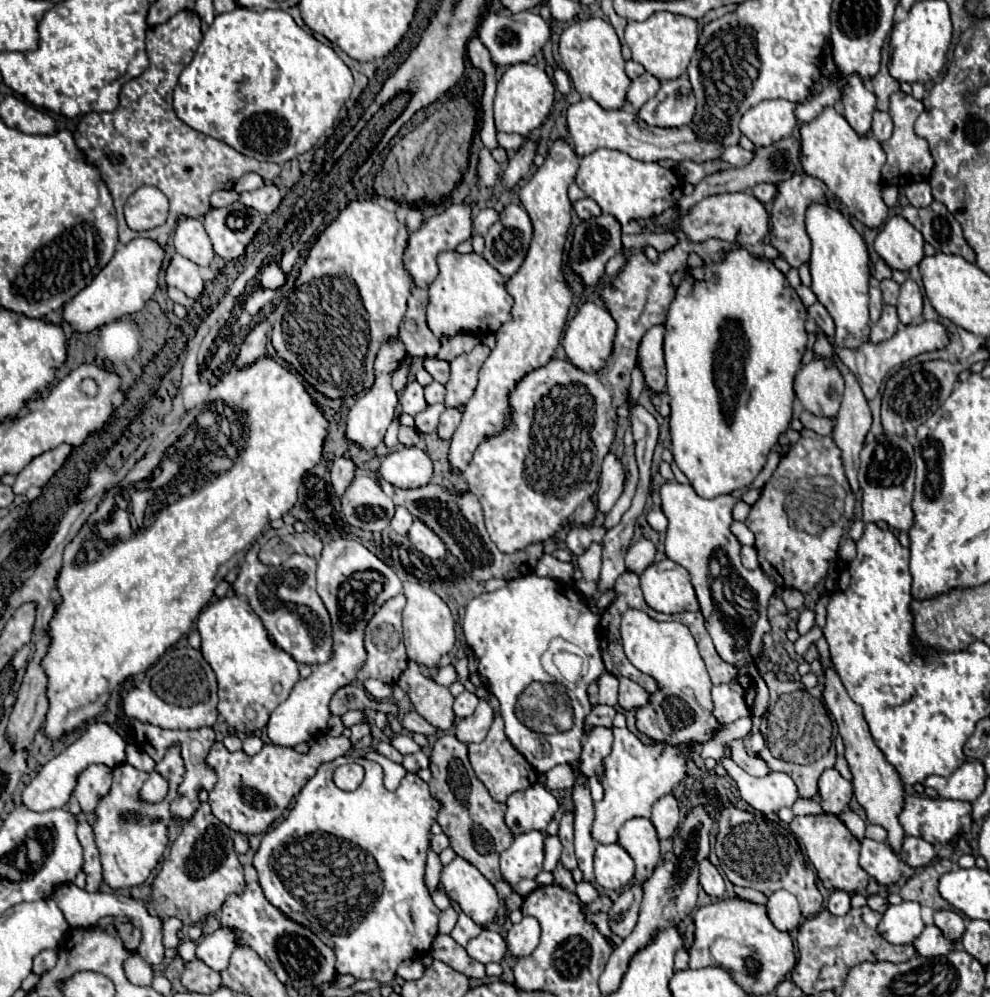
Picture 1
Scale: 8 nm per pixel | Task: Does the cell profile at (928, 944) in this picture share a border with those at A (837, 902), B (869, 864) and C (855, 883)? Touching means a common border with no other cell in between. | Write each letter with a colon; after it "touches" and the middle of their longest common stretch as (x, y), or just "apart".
A: apart
B: apart
C: apart

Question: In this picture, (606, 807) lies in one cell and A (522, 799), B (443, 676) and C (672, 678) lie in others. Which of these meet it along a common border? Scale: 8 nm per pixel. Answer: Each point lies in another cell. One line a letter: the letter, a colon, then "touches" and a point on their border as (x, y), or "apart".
A: apart
B: apart
C: touches (676, 743)

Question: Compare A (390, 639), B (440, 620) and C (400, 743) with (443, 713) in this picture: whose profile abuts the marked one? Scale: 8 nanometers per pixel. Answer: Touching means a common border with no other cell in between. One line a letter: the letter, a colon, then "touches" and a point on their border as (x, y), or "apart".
A: touches (402, 671)
B: touches (416, 664)
C: apart

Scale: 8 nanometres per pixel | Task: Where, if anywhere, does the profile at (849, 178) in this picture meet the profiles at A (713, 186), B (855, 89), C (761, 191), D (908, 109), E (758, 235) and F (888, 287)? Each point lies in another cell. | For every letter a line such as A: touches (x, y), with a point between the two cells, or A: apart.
A: touches (800, 152)
B: touches (851, 126)
C: apart
D: touches (884, 163)
E: apart
F: apart

